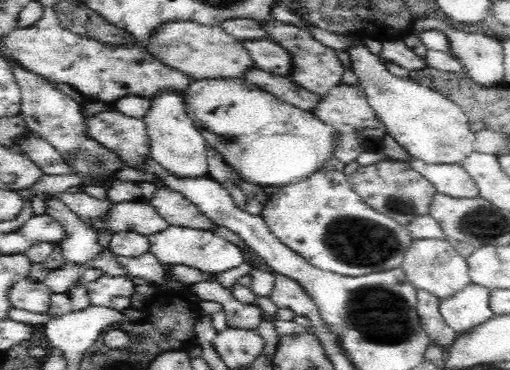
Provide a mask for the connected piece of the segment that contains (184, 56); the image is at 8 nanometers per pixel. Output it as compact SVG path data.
M170 23L158 29L156 37L150 41L150 52L166 64L186 72L194 79L246 78L252 69L258 68L258 62L237 37L228 35L223 29L206 27L197 23Z

